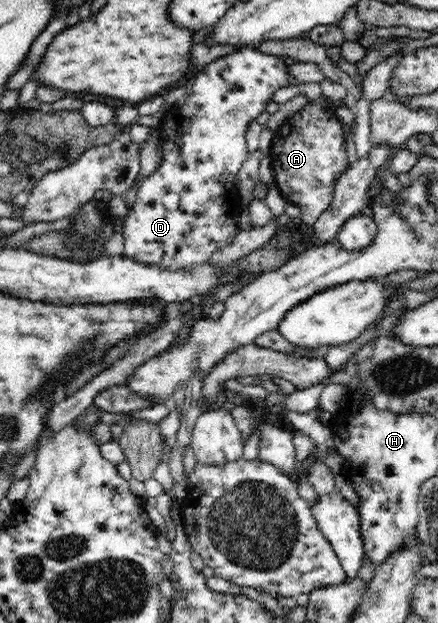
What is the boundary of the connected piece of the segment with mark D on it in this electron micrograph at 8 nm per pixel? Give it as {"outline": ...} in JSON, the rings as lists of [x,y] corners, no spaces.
{"outline":[[[250,47],[243,48],[242,50],[236,49],[230,54],[213,60],[203,66],[200,71],[197,71],[192,79],[185,81],[184,87],[187,90],[187,98],[184,103],[179,104],[180,109],[178,109],[178,113],[180,113],[180,117],[176,117],[172,123],[167,121],[164,123],[164,127],[159,127],[160,143],[162,143],[161,161],[156,170],[140,182],[137,193],[138,198],[126,216],[126,221],[123,223],[122,235],[124,237],[124,250],[122,255],[131,260],[136,260],[138,263],[158,264],[160,268],[190,268],[193,267],[194,264],[210,262],[212,253],[216,253],[218,249],[222,249],[224,245],[228,245],[230,241],[234,241],[234,237],[240,232],[237,221],[239,219],[237,210],[240,201],[235,189],[235,179],[242,163],[247,159],[250,152],[247,148],[247,127],[256,121],[255,119],[258,115],[264,113],[266,104],[273,101],[272,97],[274,97],[274,93],[278,89],[294,85],[294,80],[290,78],[287,67],[288,65],[286,65],[280,57],[276,55],[266,55]]]}

